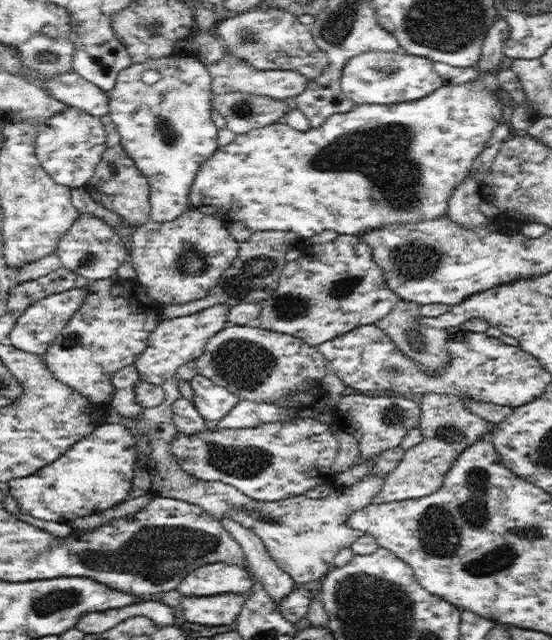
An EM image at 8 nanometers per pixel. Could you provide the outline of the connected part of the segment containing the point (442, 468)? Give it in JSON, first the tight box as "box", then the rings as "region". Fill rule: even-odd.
{"box":[372,392,495,504],"region":[[[427,392],[419,397],[419,401],[421,419],[418,427],[423,434],[423,440],[418,445],[405,450],[397,467],[384,478],[383,488],[372,497],[372,504],[419,499],[440,490],[444,475],[452,468],[460,453],[483,438],[485,434],[490,435],[495,427],[495,423],[488,422],[473,413],[463,400],[454,394]]]}

